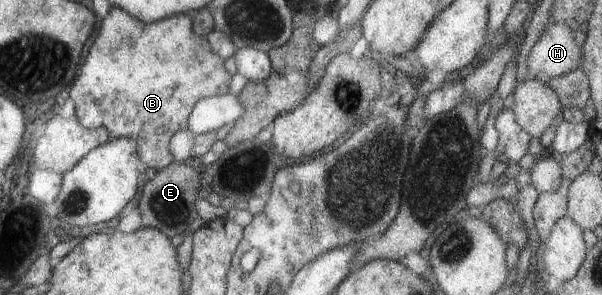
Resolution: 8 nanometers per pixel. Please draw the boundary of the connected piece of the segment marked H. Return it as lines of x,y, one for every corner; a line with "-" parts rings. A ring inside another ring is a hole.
567,23
546,25
526,57
528,79
536,74
557,77
580,68
582,46
574,38
574,28

